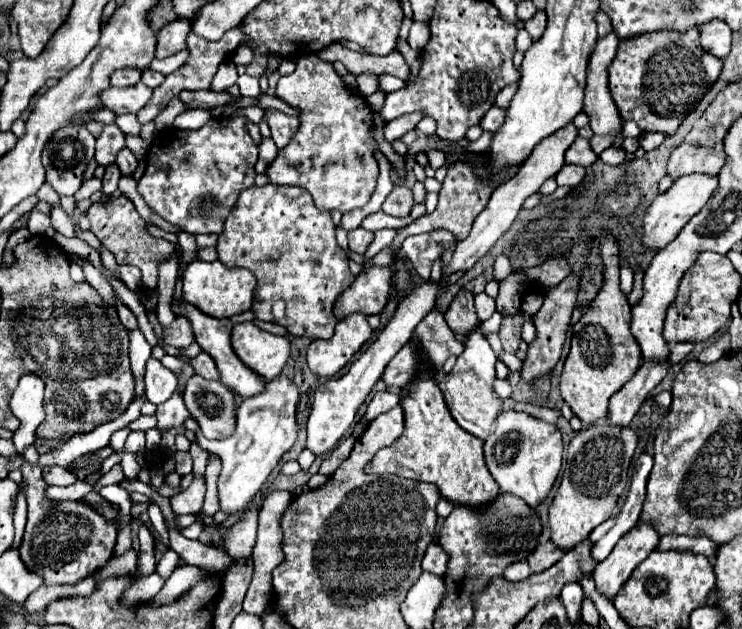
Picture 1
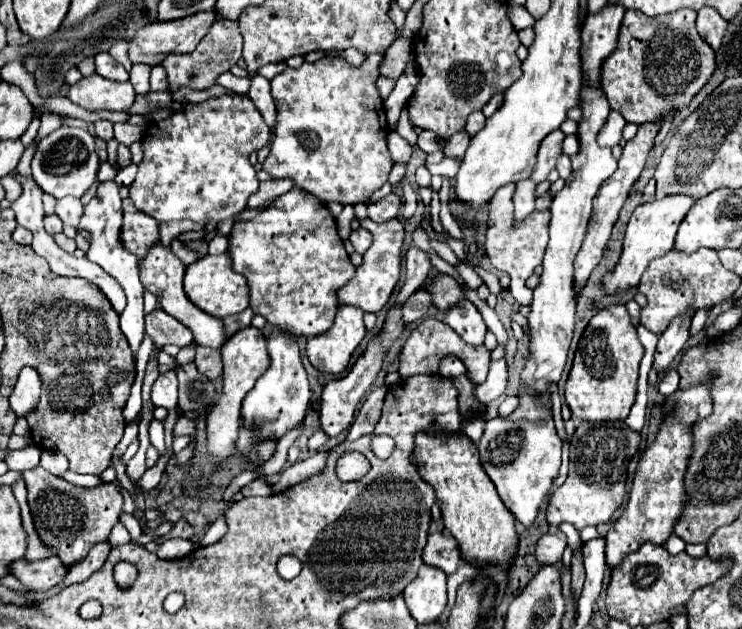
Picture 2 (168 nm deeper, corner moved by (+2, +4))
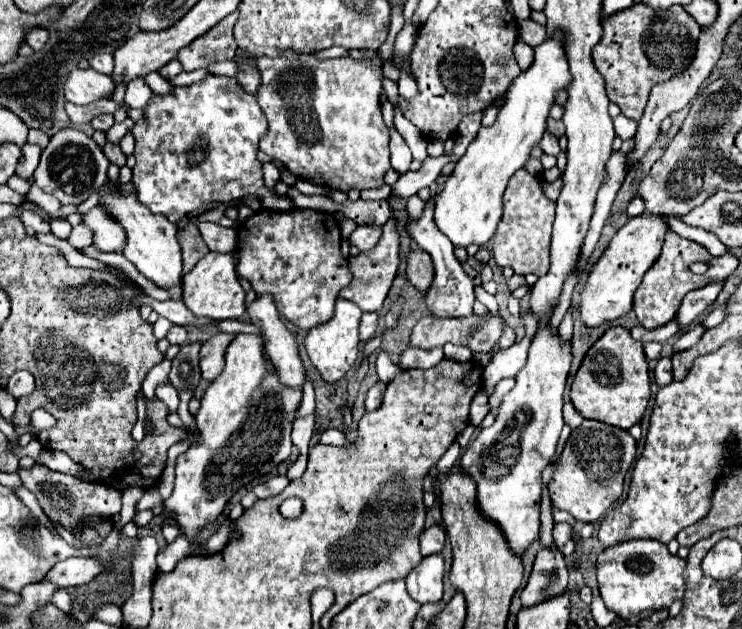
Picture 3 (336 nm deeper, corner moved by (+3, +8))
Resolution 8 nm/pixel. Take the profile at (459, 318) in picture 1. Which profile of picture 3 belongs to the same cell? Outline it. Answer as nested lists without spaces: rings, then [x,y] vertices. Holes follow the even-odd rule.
[[[412,248],[406,252],[406,276],[408,280],[420,290],[426,292],[432,284],[432,276],[434,276],[434,268],[432,268],[432,258],[428,256],[428,252],[420,250],[420,248]]]

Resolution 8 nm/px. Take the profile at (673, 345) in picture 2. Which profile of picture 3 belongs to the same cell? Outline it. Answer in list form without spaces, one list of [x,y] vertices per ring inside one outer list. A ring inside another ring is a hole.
[[[712,282],[700,290],[688,292],[676,314],[676,318],[680,320],[680,328],[688,328],[704,310],[708,310],[708,306],[716,302],[722,288],[724,288],[724,282]]]

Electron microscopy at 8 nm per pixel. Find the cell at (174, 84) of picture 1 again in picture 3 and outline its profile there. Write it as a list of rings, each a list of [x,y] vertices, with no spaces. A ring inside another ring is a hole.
[[[232,12],[214,28],[210,28],[206,34],[198,36],[192,44],[184,46],[178,52],[178,60],[182,62],[184,70],[190,72],[196,68],[206,68],[212,62],[234,60],[238,46],[236,46],[232,28],[236,20],[238,20],[238,12]]]

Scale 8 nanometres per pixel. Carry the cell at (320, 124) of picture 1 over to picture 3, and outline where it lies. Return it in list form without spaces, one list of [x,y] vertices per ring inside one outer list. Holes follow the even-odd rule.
[[[280,52],[280,56],[260,56],[256,66],[262,74],[258,88],[258,104],[268,118],[268,132],[260,140],[260,150],[282,162],[294,176],[320,186],[334,186],[348,192],[350,188],[380,188],[384,174],[390,168],[388,142],[390,134],[382,120],[380,92],[382,92],[382,64],[380,58],[328,58],[318,60],[304,52]]]

